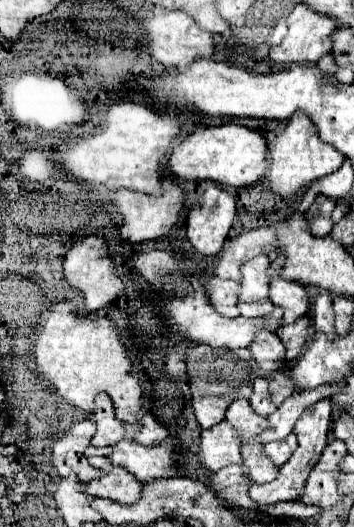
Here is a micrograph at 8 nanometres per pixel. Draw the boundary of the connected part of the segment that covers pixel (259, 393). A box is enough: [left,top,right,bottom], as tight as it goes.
[250,379,276,415]

